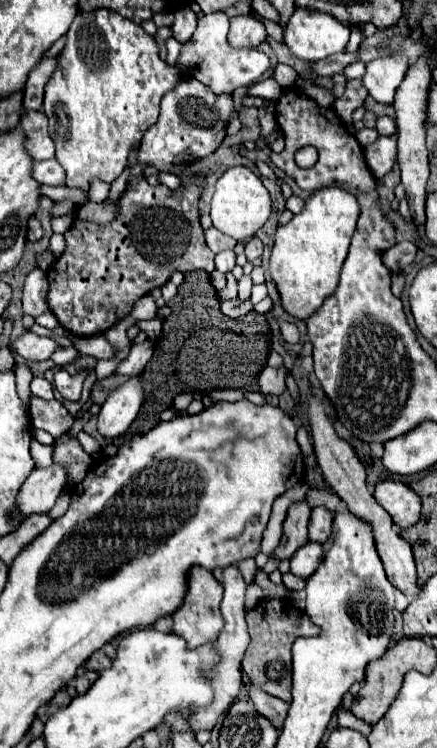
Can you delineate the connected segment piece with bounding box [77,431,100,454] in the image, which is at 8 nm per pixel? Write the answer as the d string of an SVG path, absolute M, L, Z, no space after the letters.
M84 431L79 432L77 438L85 452L88 454L92 454L94 451L100 449L100 445L96 439Z

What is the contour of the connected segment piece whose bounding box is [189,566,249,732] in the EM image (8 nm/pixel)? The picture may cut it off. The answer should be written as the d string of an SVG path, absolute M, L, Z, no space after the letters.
M227 566L227 568L223 568L221 586L225 590L223 602L221 602L221 614L223 614L225 626L223 626L223 630L217 636L217 650L221 654L221 662L211 672L215 698L213 698L213 702L207 708L195 710L189 716L189 724L191 724L193 732L203 730L203 728L207 728L207 730L213 728L215 722L217 722L217 718L223 712L227 712L229 706L235 702L237 692L241 688L241 660L243 660L243 654L245 654L245 650L249 646L249 634L247 634L247 624L245 624L245 590L247 590L247 582L243 580L243 576L241 576L241 572L239 572L237 566Z

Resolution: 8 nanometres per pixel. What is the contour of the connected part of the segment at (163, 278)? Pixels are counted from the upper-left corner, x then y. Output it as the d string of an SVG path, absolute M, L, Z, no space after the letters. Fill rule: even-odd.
M189 174L185 184L177 190L169 190L163 184L151 186L145 178L135 178L121 192L117 202L117 216L109 224L95 224L87 220L75 220L73 226L65 232L65 250L47 270L49 282L49 310L55 314L59 324L77 336L93 336L103 334L107 328L117 324L119 320L131 314L133 304L149 294L153 288L163 286L173 272L189 272L189 270L207 270L209 274L215 270L215 254L209 250L203 228L199 224L199 198L203 192L201 182L205 182L205 174Z

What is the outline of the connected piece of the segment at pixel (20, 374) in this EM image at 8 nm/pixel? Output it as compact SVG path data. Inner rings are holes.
M17 364L17 366L15 366L15 376L17 376L17 392L19 392L21 400L23 400L23 402L29 402L29 394L31 394L29 382L31 382L31 378L33 378L29 366Z

